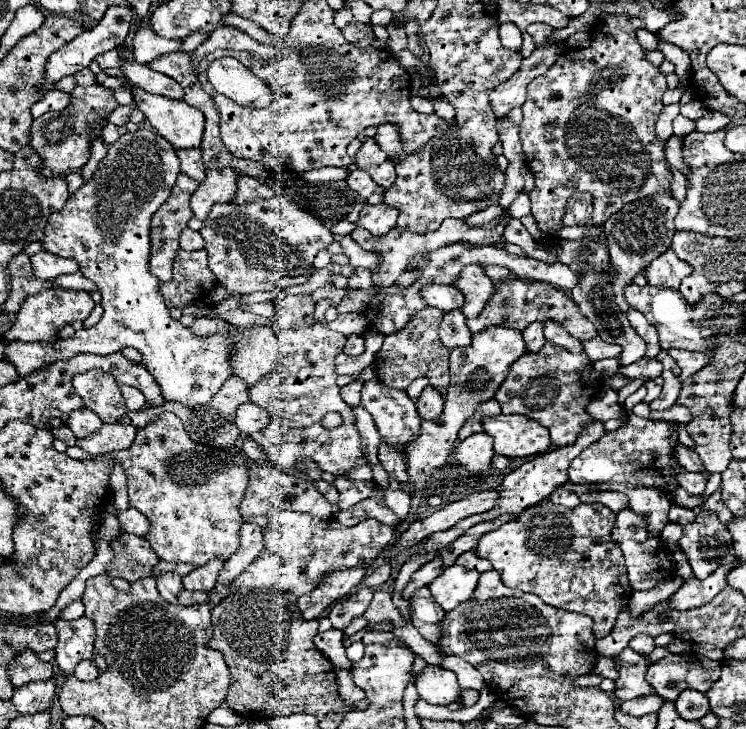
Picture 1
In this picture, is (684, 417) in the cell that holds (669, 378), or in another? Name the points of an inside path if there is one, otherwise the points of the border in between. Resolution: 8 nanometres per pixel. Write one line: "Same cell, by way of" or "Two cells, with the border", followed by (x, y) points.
Two cells, with the border (652, 411), (666, 410), (666, 408), (672, 407), (677, 403)

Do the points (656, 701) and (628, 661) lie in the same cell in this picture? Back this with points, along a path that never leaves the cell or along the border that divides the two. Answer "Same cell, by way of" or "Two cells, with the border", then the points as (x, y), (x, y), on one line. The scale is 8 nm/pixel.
Two cells, with the border (618, 702), (633, 700), (638, 696), (646, 696), (646, 694), (656, 693)

